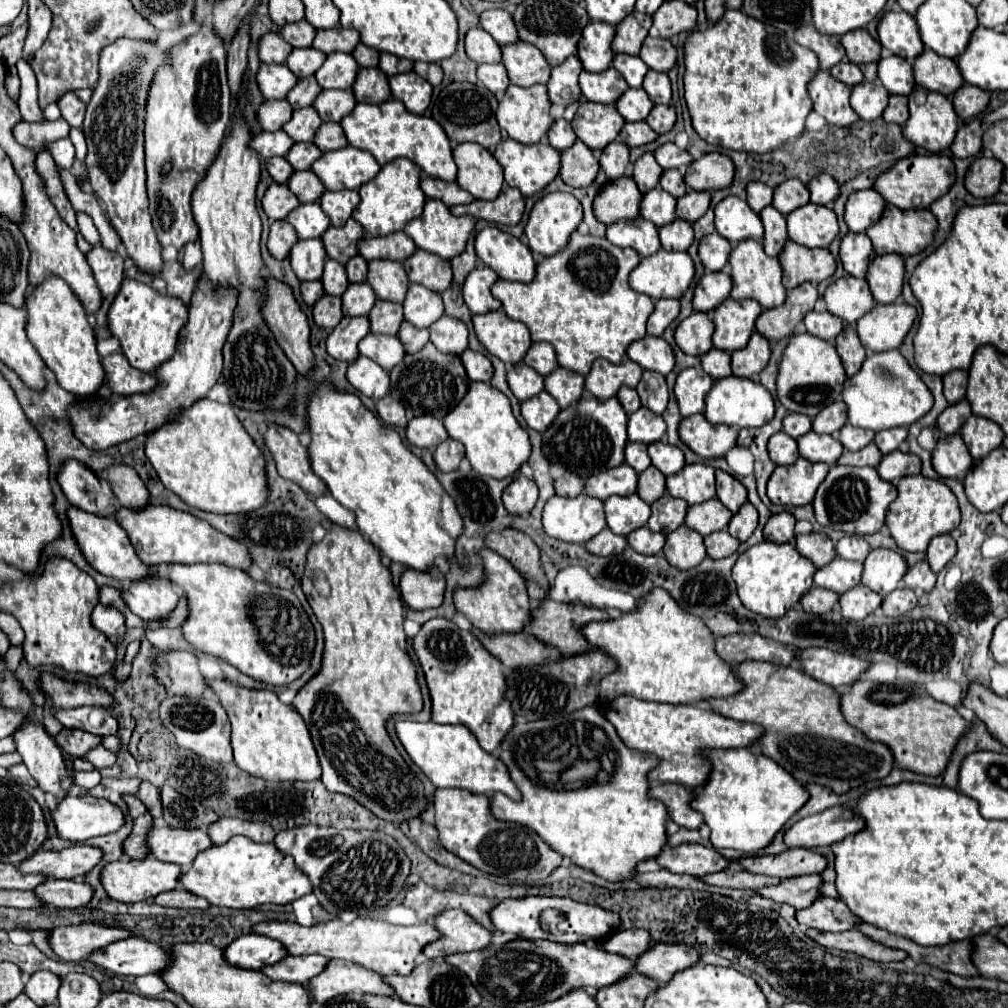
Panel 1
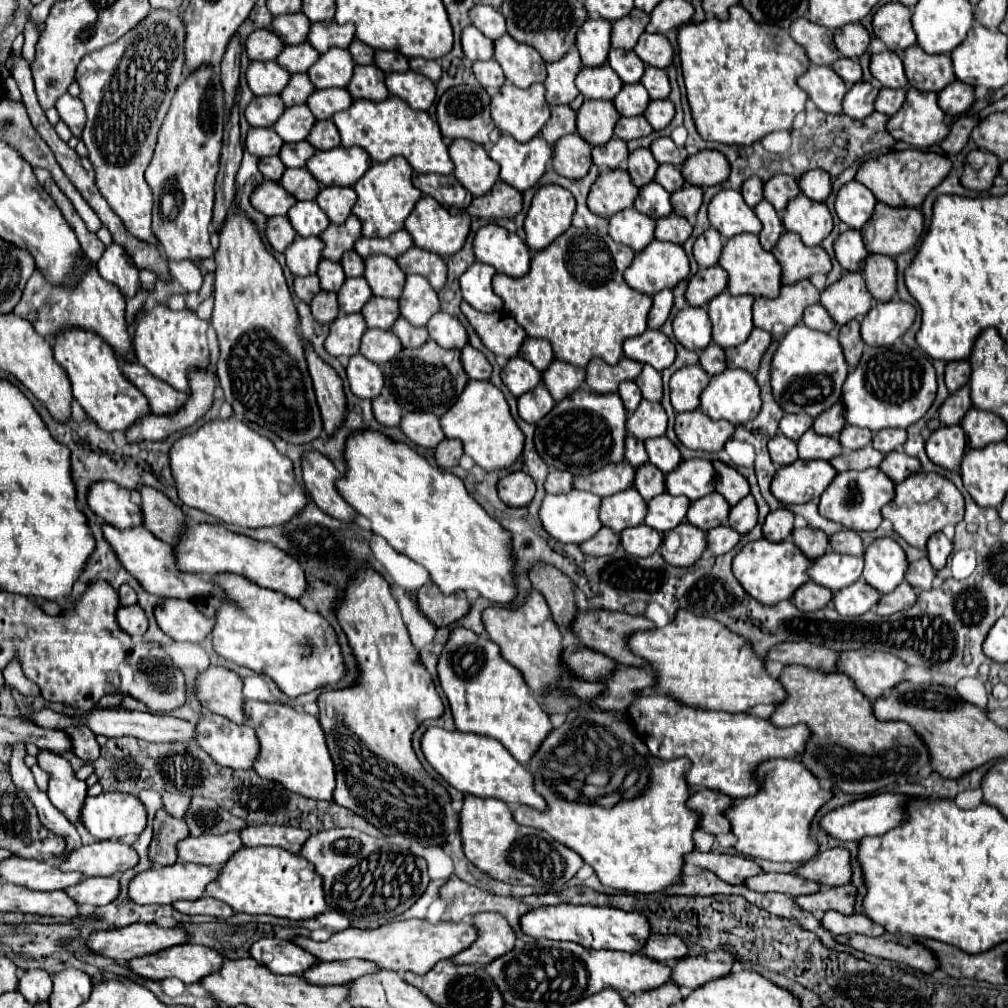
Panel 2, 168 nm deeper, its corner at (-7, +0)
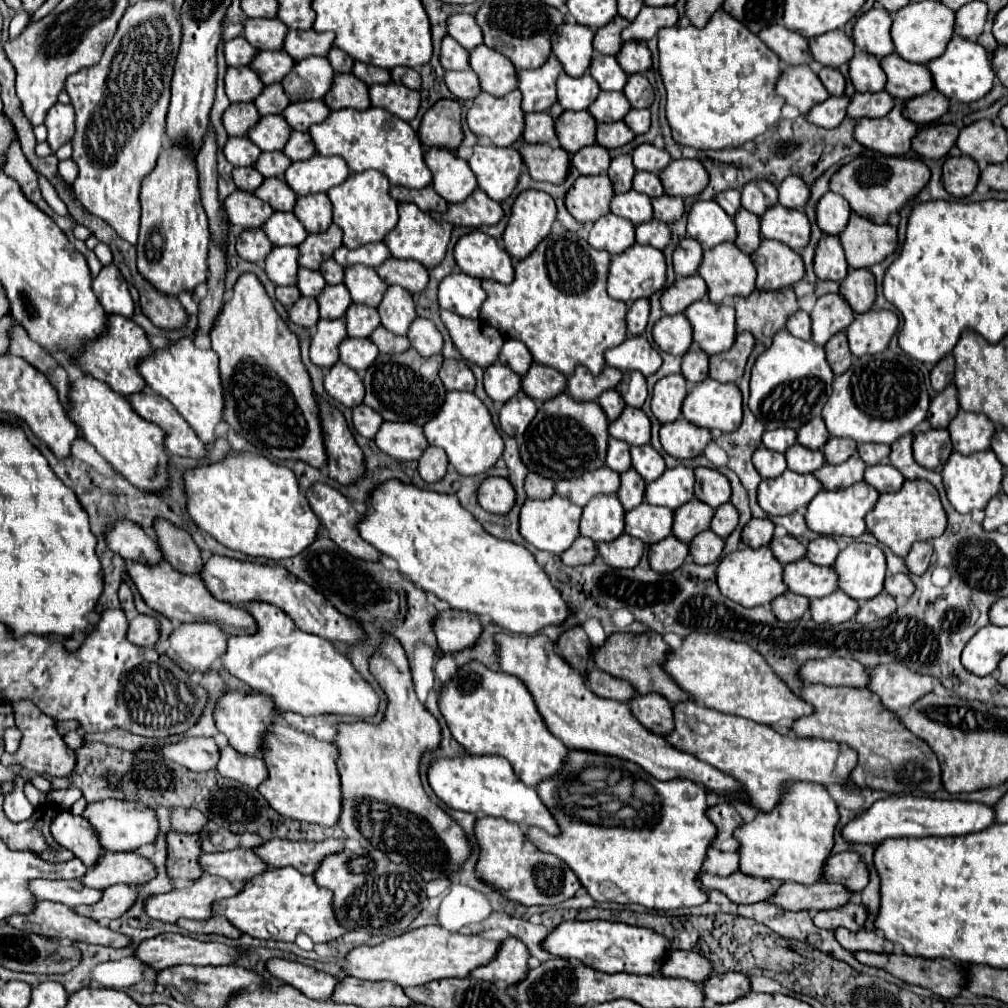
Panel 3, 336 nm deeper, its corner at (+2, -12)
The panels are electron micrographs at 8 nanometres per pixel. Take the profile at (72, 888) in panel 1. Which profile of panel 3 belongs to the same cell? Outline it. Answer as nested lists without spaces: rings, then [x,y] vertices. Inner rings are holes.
[[[115,885],[103,891],[103,899],[95,907],[75,907],[79,915],[87,915],[99,923],[119,919],[137,901],[137,889],[133,885]]]

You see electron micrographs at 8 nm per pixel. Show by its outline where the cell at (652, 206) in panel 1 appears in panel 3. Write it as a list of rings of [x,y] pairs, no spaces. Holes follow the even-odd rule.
[[[633,189],[627,191],[627,193],[615,195],[611,199],[609,207],[611,207],[611,213],[629,219],[633,225],[639,225],[643,221],[653,219],[651,217],[651,199],[643,193],[633,191]]]

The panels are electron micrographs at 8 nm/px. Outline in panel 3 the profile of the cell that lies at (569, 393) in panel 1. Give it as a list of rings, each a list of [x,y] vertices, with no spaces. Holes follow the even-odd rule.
[[[531,363],[529,371],[521,377],[523,393],[539,403],[563,393],[565,385],[567,385],[567,379],[559,371],[541,363]]]

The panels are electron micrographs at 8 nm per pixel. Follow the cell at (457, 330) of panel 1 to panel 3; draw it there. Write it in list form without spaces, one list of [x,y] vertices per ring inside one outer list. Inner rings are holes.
[[[415,317],[415,321],[409,327],[407,339],[421,357],[431,357],[435,353],[441,353],[441,349],[443,349],[441,333],[435,329],[435,325],[431,321],[427,321],[423,317]]]

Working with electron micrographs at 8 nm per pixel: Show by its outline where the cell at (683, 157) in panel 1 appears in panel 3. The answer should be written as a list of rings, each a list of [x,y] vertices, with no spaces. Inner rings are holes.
[[[643,143],[633,149],[633,165],[637,171],[649,171],[649,173],[659,173],[663,167],[669,165],[671,155],[665,149],[657,149],[651,143]]]

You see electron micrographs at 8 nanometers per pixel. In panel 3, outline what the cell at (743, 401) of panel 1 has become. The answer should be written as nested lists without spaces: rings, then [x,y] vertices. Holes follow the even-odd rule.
[[[705,379],[697,383],[681,405],[681,415],[697,427],[735,431],[743,415],[741,391],[735,383]]]

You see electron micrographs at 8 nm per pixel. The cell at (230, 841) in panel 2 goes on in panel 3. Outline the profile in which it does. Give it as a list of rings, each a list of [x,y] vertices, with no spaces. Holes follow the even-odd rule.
[[[235,849],[223,853],[203,853],[201,867],[209,875],[219,875],[223,879],[231,879],[235,887],[243,887],[249,879],[265,873],[269,867],[255,855],[251,849]]]

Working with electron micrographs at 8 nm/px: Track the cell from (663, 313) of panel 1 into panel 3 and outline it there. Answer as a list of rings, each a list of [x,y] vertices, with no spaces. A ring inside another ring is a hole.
[[[635,299],[627,309],[627,333],[629,335],[641,335],[645,331],[649,319],[649,301],[647,299]]]

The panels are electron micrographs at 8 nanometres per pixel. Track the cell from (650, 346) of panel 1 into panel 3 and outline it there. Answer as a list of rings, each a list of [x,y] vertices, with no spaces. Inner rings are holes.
[[[639,335],[639,337],[629,337],[615,349],[605,351],[605,363],[619,371],[637,369],[645,377],[649,377],[661,367],[661,357],[647,343],[647,339],[643,335]]]

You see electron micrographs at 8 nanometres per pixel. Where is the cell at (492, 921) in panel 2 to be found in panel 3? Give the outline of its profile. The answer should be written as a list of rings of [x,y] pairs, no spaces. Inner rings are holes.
[[[505,939],[503,947],[499,949],[499,955],[487,963],[487,967],[481,967],[479,971],[473,971],[471,977],[481,981],[491,981],[503,989],[519,985],[527,973],[529,973],[529,949],[519,939]]]

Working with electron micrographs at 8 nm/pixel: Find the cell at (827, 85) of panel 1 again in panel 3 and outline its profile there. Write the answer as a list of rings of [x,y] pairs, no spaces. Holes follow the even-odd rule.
[[[787,65],[775,85],[777,93],[803,115],[815,105],[827,99],[827,89],[809,69],[809,65]]]

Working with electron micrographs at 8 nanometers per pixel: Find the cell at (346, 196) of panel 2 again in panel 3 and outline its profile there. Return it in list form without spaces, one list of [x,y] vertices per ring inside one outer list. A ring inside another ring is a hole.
[[[325,193],[297,197],[293,213],[303,223],[307,233],[325,231],[331,225],[331,201]]]

